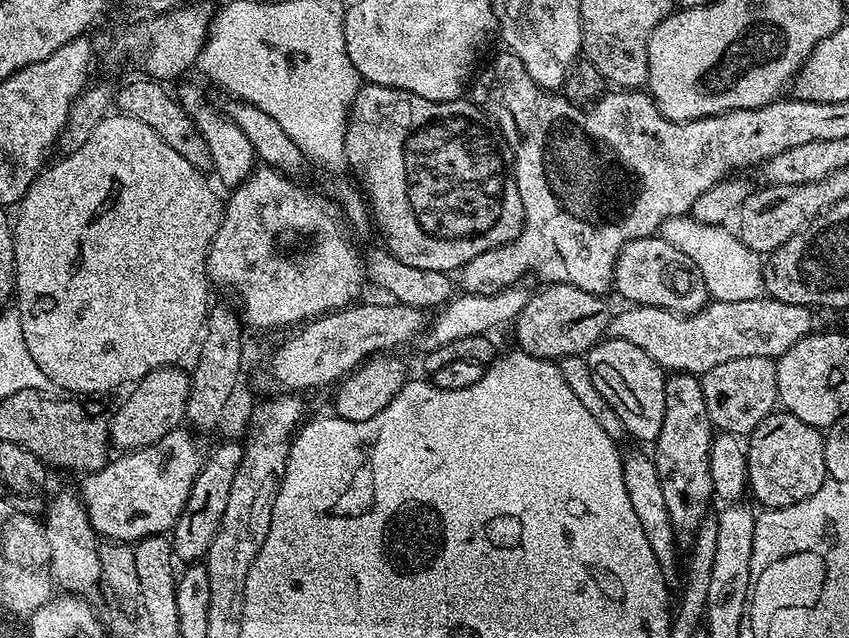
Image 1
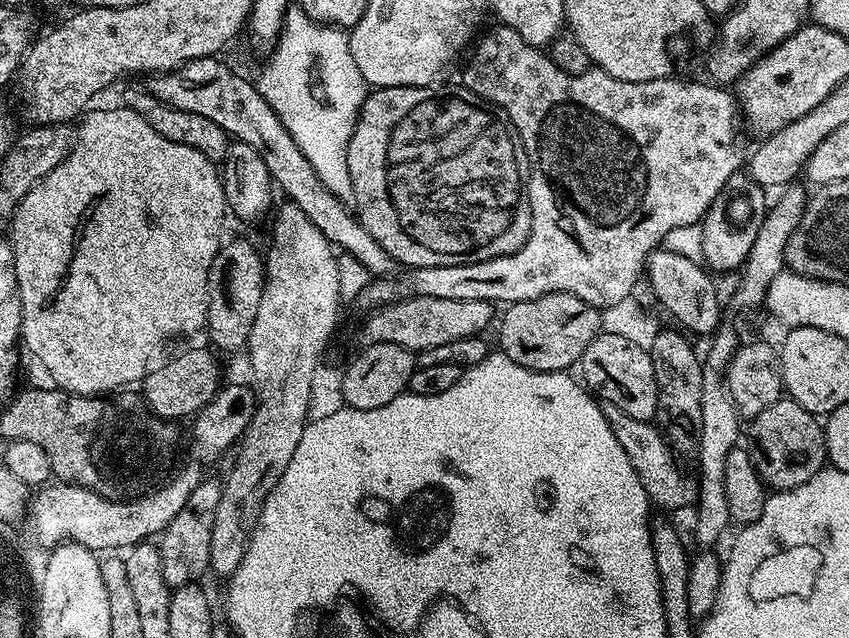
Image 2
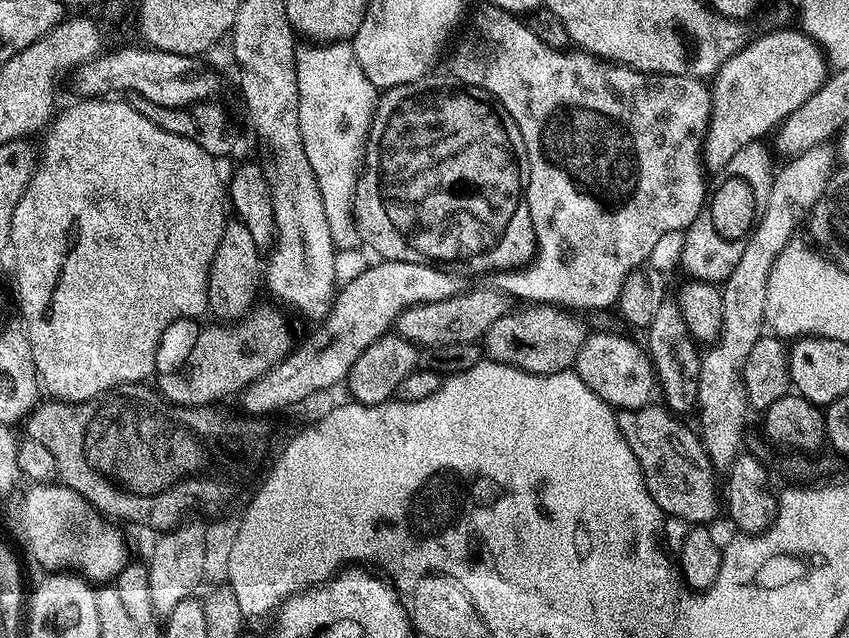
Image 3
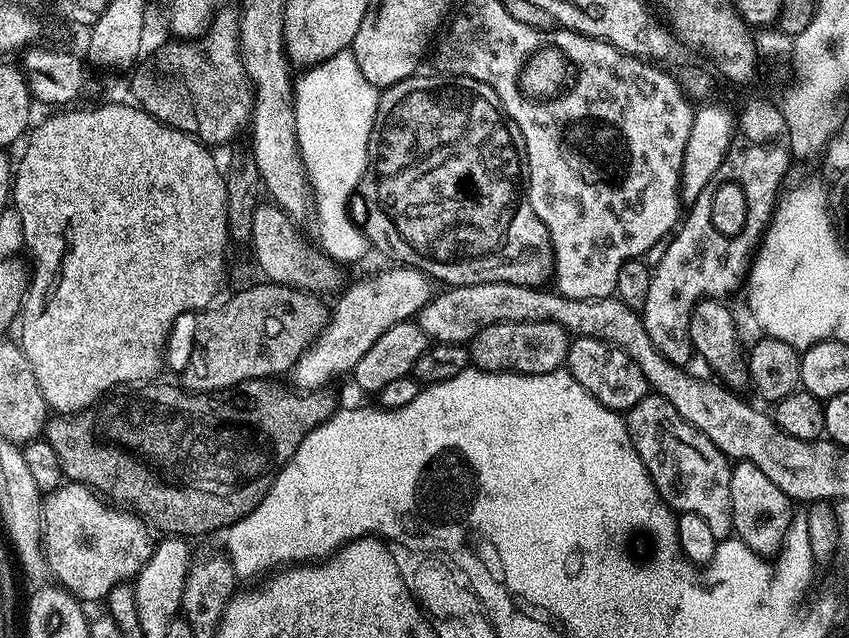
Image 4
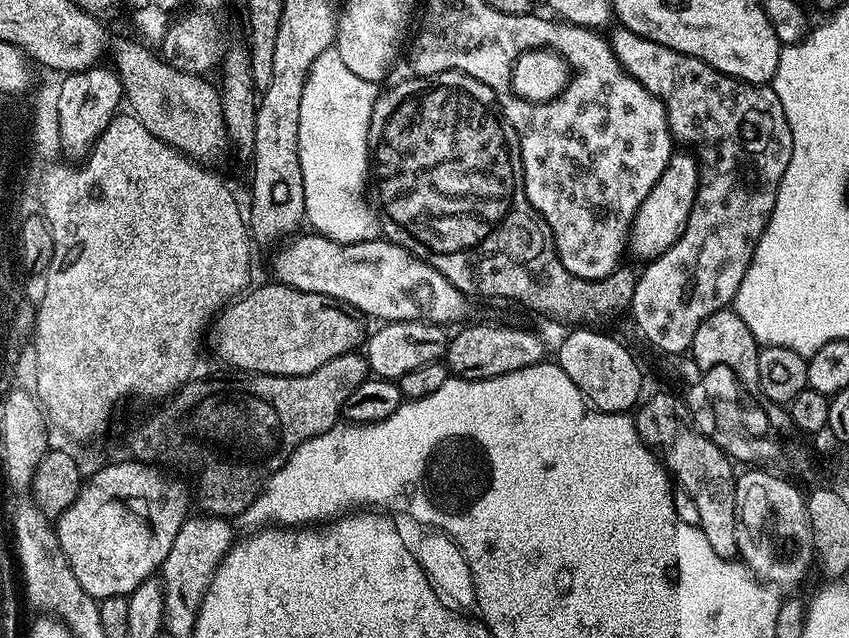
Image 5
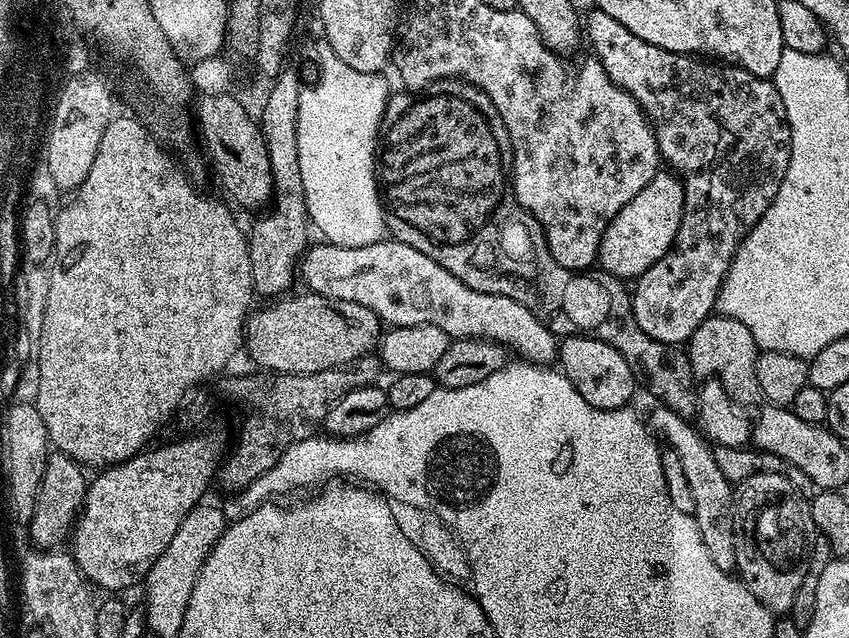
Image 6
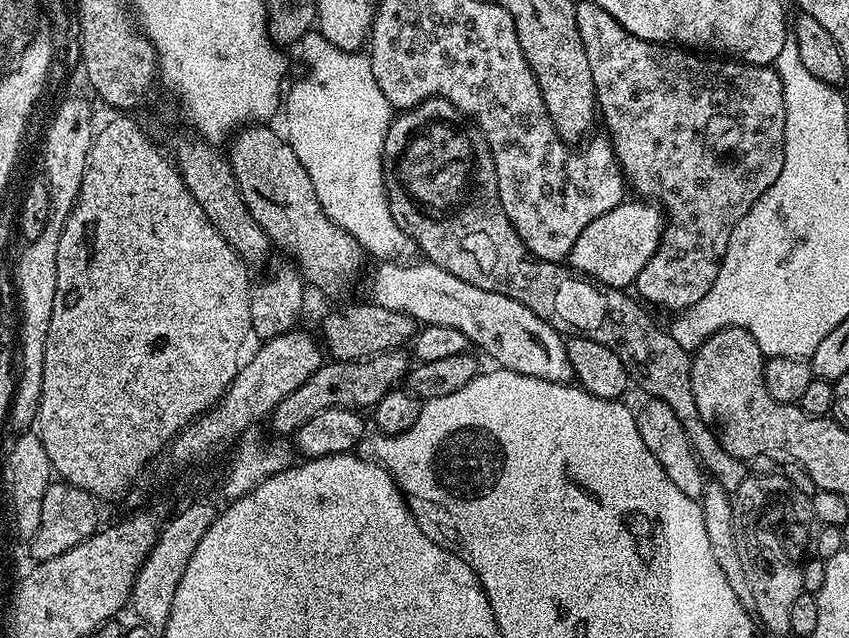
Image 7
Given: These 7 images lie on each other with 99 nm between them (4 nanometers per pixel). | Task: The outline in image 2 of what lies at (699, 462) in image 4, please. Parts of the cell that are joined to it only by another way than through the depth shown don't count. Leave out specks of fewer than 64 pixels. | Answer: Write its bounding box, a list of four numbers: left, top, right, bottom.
[601,403,697,509]

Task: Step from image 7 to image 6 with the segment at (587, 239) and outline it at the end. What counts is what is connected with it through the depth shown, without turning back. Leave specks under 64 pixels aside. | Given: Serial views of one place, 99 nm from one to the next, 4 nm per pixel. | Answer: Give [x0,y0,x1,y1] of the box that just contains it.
[599,170,683,282]

